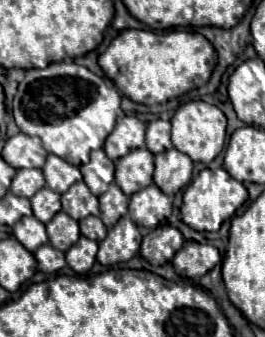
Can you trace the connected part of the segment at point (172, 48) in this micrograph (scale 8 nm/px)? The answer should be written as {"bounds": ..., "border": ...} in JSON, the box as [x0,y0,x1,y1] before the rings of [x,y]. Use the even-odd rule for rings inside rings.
{"bounds":[99,30,215,104],"border":[[[121,30],[111,40],[107,50],[99,56],[99,66],[105,76],[115,84],[119,94],[139,104],[161,104],[189,90],[195,90],[211,78],[215,66],[215,50],[209,40],[197,32],[169,30]]]}

